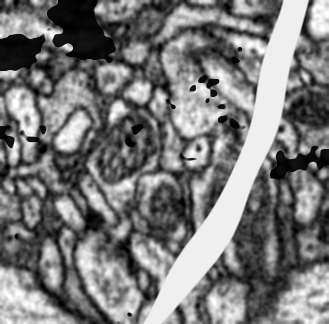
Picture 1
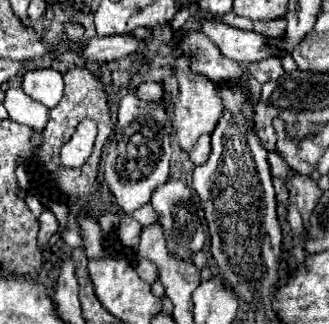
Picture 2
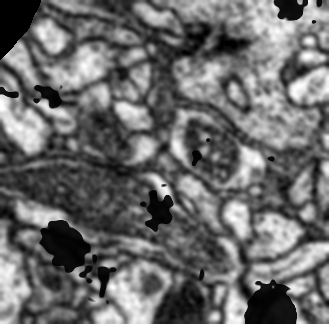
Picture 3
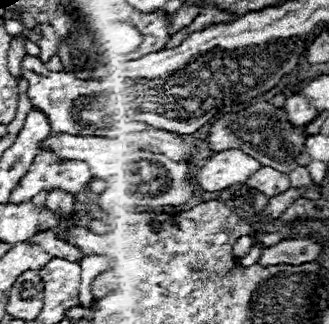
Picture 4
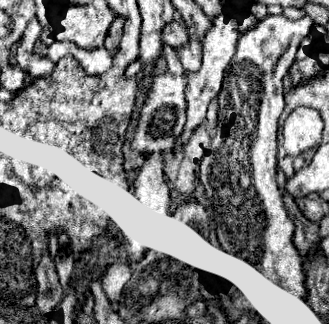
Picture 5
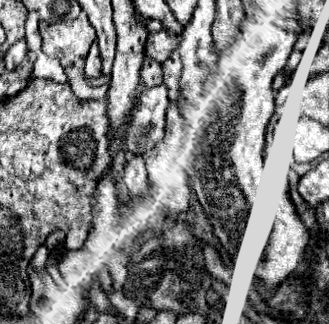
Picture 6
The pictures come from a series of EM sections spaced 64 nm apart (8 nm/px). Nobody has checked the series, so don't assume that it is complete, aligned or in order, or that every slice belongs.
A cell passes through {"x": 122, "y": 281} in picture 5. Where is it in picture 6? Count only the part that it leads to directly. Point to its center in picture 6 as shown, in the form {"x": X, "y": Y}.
{"x": 117, "y": 262}

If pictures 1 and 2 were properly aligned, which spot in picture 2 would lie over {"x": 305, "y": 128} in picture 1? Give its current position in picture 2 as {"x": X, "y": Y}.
{"x": 288, "y": 117}

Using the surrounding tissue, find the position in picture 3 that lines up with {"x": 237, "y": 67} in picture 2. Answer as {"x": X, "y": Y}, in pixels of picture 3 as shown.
{"x": 235, "y": 270}

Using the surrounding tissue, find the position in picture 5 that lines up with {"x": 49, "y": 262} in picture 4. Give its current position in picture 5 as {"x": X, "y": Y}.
{"x": 108, "y": 10}

